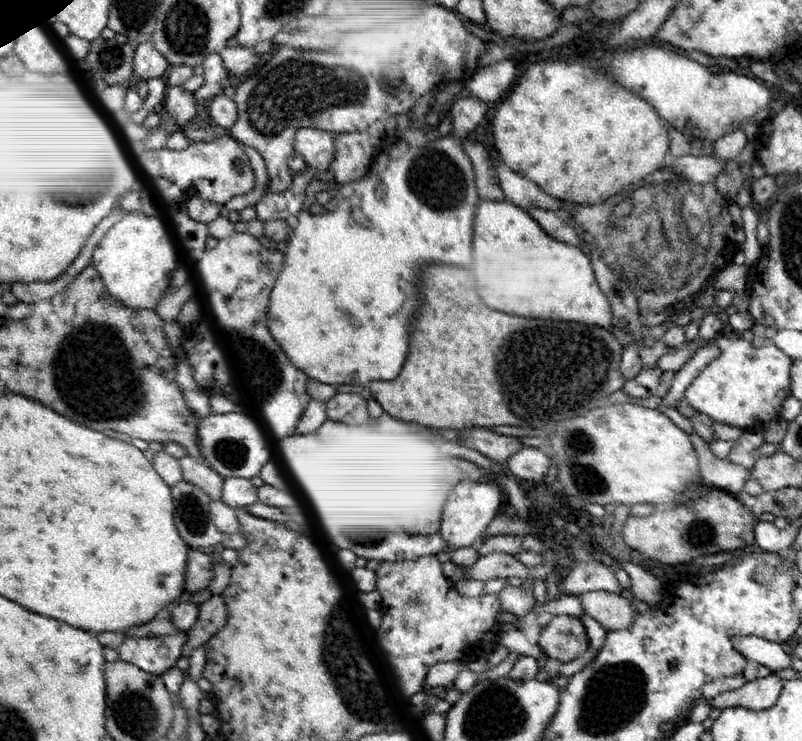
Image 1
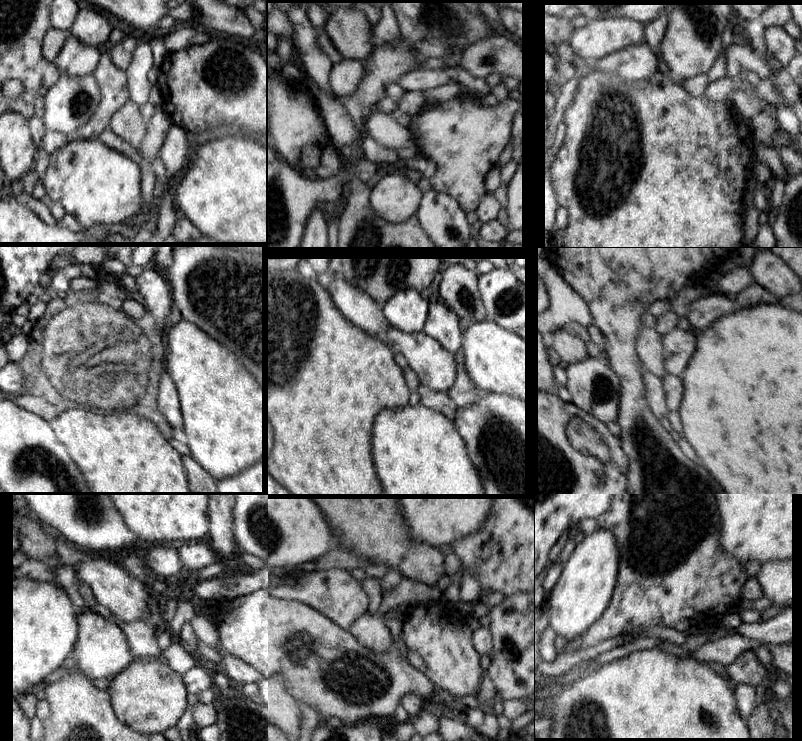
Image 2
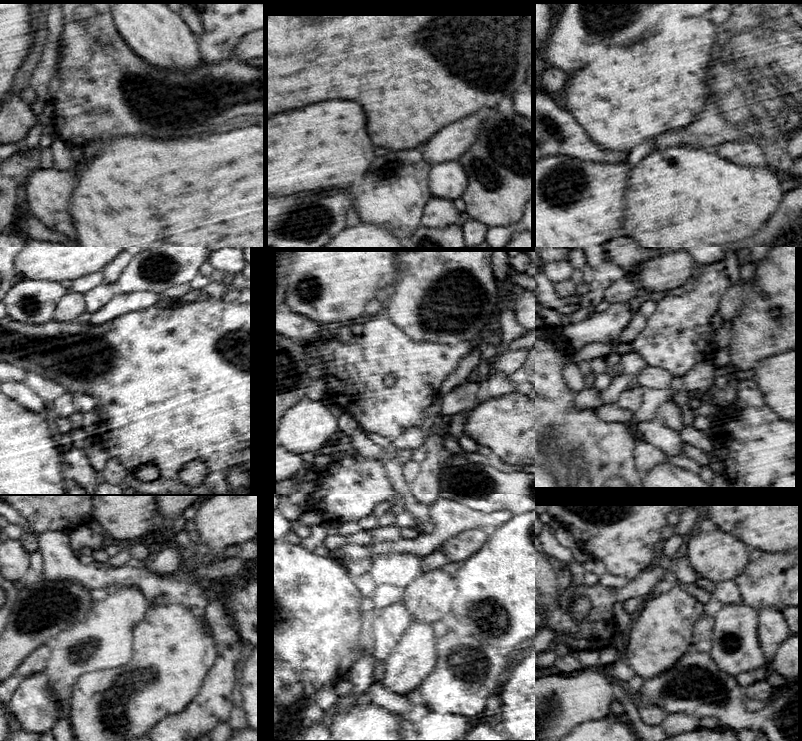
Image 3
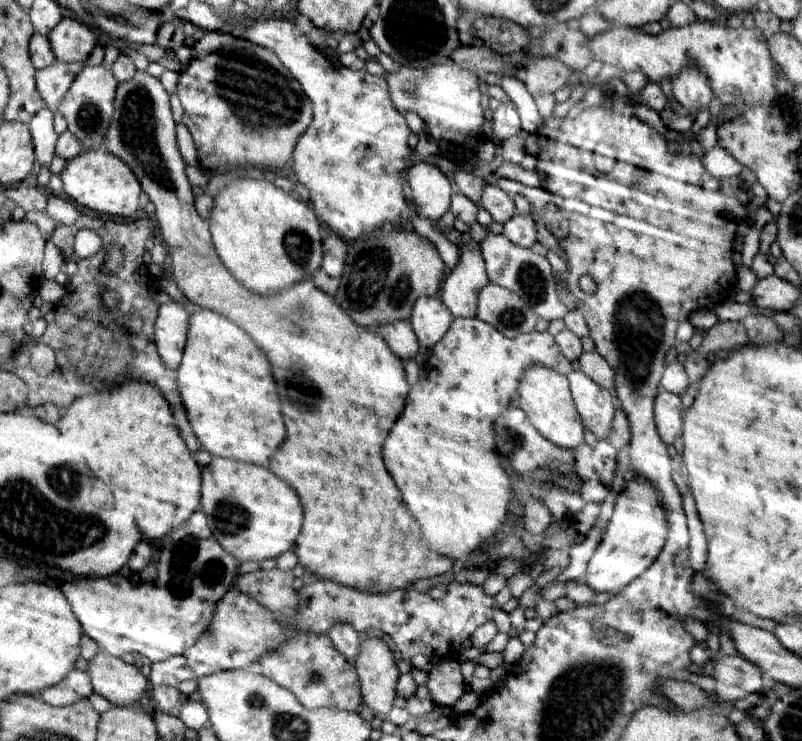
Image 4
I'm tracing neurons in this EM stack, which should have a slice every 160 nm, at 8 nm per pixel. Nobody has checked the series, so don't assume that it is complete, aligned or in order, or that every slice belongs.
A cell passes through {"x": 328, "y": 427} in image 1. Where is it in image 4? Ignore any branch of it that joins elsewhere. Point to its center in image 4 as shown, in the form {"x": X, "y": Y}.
{"x": 460, "y": 293}

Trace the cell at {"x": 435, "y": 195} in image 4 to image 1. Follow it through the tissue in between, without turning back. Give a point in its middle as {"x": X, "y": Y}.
{"x": 468, "y": 508}

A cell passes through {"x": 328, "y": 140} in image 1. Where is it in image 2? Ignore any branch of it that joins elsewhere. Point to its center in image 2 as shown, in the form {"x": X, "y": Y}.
{"x": 371, "y": 632}

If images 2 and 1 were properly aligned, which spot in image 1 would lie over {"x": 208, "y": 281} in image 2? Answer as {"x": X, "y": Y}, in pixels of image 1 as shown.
{"x": 598, "y": 368}

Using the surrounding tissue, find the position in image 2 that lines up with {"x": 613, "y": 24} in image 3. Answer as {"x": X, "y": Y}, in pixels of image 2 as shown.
{"x": 109, "y": 509}

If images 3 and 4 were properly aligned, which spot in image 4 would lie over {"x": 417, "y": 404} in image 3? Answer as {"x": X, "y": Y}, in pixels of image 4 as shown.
{"x": 357, "y": 89}

